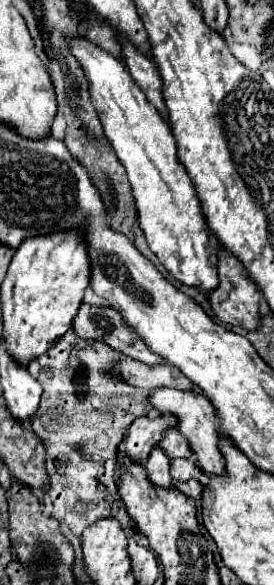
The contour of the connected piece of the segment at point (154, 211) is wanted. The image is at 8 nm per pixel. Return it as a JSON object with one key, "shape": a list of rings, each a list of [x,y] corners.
{"shape":[[[83,37],[71,39],[69,45],[89,79],[91,103],[99,111],[105,137],[113,145],[119,161],[125,165],[139,223],[147,237],[149,249],[177,281],[195,285],[197,289],[209,293],[217,287],[217,249],[207,229],[201,201],[195,195],[193,183],[185,167],[177,161],[177,145],[169,123],[165,123],[159,111],[135,85],[123,61],[115,59]]]}

